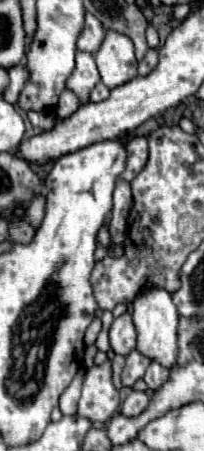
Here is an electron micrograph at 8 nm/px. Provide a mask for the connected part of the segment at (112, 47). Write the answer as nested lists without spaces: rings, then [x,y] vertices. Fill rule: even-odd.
[[[106,32],[106,38],[94,56],[102,82],[108,88],[122,86],[136,76],[136,58],[134,58],[134,44],[124,34]]]

